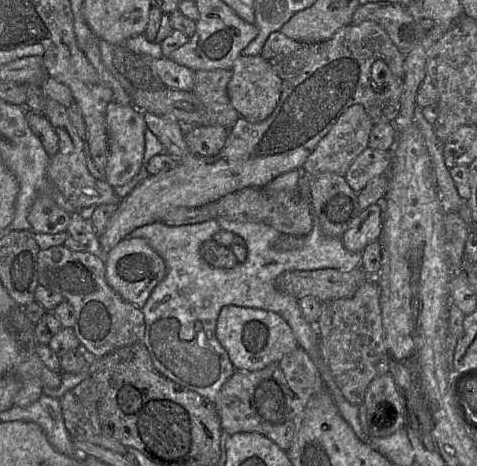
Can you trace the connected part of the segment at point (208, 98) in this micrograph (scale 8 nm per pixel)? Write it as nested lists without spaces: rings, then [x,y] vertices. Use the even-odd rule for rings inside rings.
[[[232,69],[196,70],[194,75],[192,92],[208,111],[208,125],[223,126],[230,130],[240,118],[227,93]]]

